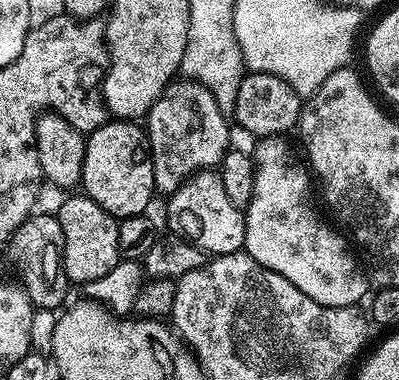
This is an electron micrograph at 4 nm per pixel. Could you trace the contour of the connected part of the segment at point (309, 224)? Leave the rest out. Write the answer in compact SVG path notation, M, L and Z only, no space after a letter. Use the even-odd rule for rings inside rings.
M270 135L267 139L258 139L252 147L256 185L252 201L244 209L244 250L260 265L272 269L272 273L280 273L280 277L292 281L300 293L308 293L308 297L320 305L352 307L361 304L361 299L367 298L367 276L360 270L359 260L348 250L347 240L329 222L322 223L321 217L310 208L311 176L301 162L294 163L286 141Z

